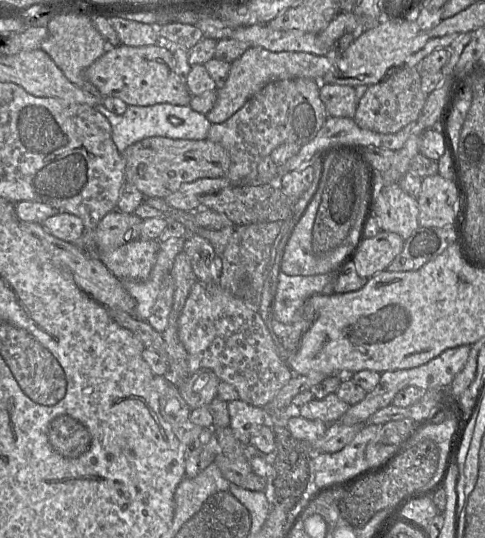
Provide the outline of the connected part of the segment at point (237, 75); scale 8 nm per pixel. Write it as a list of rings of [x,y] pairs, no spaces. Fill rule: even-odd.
[[[250,46],[231,63],[228,78],[223,87],[217,88],[216,103],[206,117],[212,124],[223,123],[269,82],[296,78],[309,78],[321,82],[333,67],[335,57],[332,56],[293,51],[272,52],[262,47]]]

